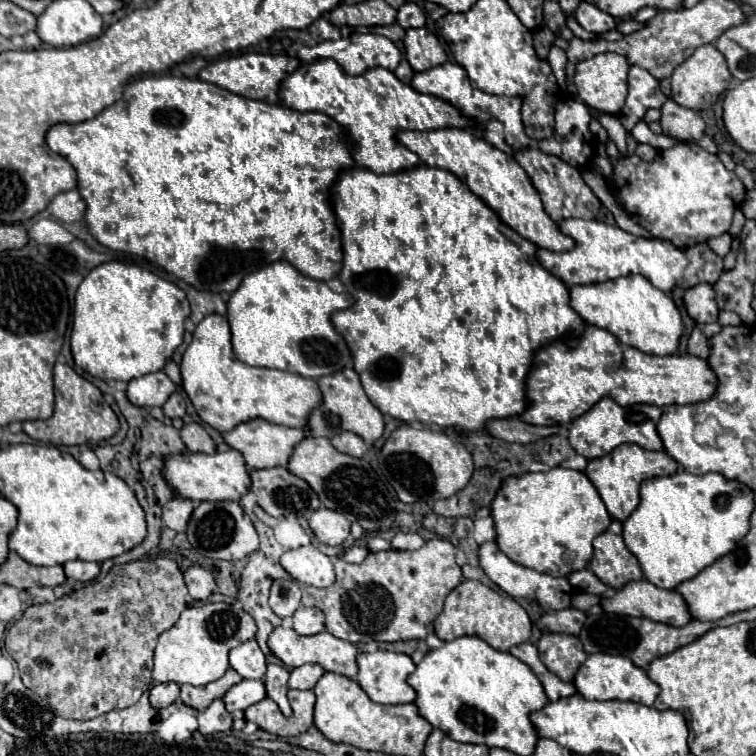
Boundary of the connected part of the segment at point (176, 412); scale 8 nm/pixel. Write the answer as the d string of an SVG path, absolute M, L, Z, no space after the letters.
M178 391L172 393L172 397L164 403L162 411L164 411L164 415L170 417L170 419L174 419L174 417L184 417L184 413L186 413L186 401L184 401L184 397L182 397Z

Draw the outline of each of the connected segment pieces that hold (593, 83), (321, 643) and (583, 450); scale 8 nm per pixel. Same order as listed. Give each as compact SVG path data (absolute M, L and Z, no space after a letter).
M600 53L600 55L594 55L592 59L580 61L576 65L576 75L574 75L574 83L578 87L580 99L588 107L600 113L610 113L610 115L620 113L628 93L628 69L630 69L628 59L618 53Z
M276 627L270 633L270 637L268 637L268 647L290 669L300 667L304 663L316 663L316 665L322 665L326 671L334 671L334 673L340 673L344 677L350 677L350 679L356 679L358 677L358 663L356 663L358 649L350 641L338 639L338 637L334 637L328 631L322 631L322 633L304 637L304 635L298 635L296 631L292 631L292 629Z
M604 397L588 413L584 413L582 417L572 421L568 439L570 439L570 445L576 449L576 453L586 459L604 457L610 451L614 451L618 445L624 445L624 443L636 443L642 449L650 449L650 451L664 451L662 439L656 431L660 415L662 415L662 409L656 405L620 407L610 397Z

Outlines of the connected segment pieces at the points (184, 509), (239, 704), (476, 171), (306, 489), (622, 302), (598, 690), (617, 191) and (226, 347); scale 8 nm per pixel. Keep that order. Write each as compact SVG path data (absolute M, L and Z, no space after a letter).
M174 497L172 501L168 501L162 509L162 521L166 527L174 529L174 531L186 531L188 521L192 517L196 509L196 503L184 497Z
M244 679L224 695L224 703L228 711L236 711L236 709L244 711L262 699L266 699L266 687L262 679Z
M468 129L400 131L398 139L402 145L414 151L424 165L446 169L460 177L460 181L464 181L472 193L476 193L506 225L516 229L524 239L550 251L572 251L576 247L576 241L564 235L546 213L540 193L534 189L528 173L514 157L492 147L486 139L474 135Z
M286 467L252 469L250 477L250 491L258 497L258 505L272 517L296 515L308 519L310 513L320 507L320 499L310 485Z
M628 275L594 285L574 285L570 287L570 305L588 325L608 329L626 345L648 355L674 355L678 351L684 333L682 315L674 301L644 275Z
M610 653L588 655L588 659L580 665L580 669L574 677L574 685L582 697L596 699L596 701L620 699L620 701L634 701L634 703L642 703L642 705L652 705L660 693L660 687L646 675L646 671L642 667L636 667L624 655L610 655Z
M696 143L674 145L672 149L658 153L652 163L642 161L638 155L628 155L628 157L620 155L612 167L612 177L608 179L608 187L614 193L616 201L622 205L622 209L632 217L632 221L648 229L652 237L672 241L676 247L706 243L708 239L726 233L732 225L735 209L744 201L747 192L734 171L728 171L716 155L704 151Z
M216 313L208 315L194 329L192 343L184 353L180 365L182 385L200 419L220 433L232 431L236 425L256 417L302 429L308 423L310 413L322 405L322 393L316 379L306 379L280 369L246 365L234 357L230 337L228 319Z

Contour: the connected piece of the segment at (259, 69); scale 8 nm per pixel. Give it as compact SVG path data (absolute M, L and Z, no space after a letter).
M244 53L244 55L236 55L236 57L228 57L228 59L220 59L216 63L210 63L206 69L200 71L200 79L214 83L222 89L228 89L236 95L248 97L248 99L258 99L258 101L266 101L266 103L280 103L280 97L278 97L280 83L288 75L292 75L298 67L300 67L300 61L294 57Z

